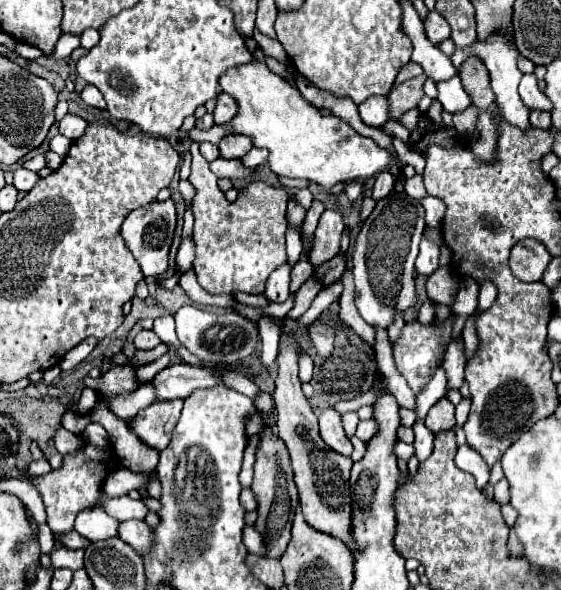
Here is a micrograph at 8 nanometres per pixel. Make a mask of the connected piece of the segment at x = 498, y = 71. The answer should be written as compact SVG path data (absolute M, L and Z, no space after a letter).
M498 31L498 33L492 33L492 35L488 35L488 39L478 41L474 46L466 47L466 49L456 48L456 53L452 55L454 67L460 67L460 63L462 63L468 55L472 55L472 53L478 55L478 57L486 63L486 67L488 67L488 71L490 71L492 91L494 91L494 95L496 95L498 107L502 109L502 117L504 117L510 125L514 125L514 127L518 127L518 129L522 129L522 131L532 129L532 125L530 125L530 121L528 121L528 107L522 103L522 99L520 99L520 95L518 95L518 83L520 83L522 73L520 73L520 69L516 67L518 57L520 57L516 45L514 45L504 33L500 33L500 31Z

